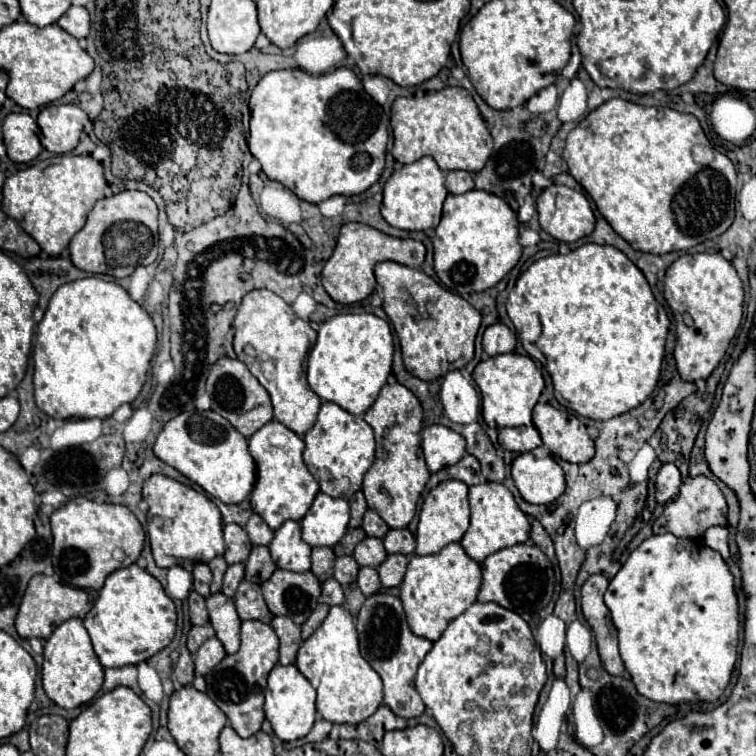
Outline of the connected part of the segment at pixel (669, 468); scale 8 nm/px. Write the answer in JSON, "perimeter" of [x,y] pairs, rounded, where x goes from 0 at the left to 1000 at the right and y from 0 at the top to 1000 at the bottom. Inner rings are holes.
{"perimeter":[[[878,614],[868,630],[868,661],[873,667],[892,661],[897,656],[899,640],[902,635],[899,635],[899,622],[894,619],[894,614]]]}

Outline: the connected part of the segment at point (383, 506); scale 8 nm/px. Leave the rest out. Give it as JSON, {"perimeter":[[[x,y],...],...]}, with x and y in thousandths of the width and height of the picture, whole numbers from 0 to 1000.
{"perimeter":[[[511,508],[505,511],[497,532],[484,542],[481,556],[492,563],[495,577],[497,577],[497,611],[489,616],[489,622],[481,630],[479,651],[484,656],[484,664],[492,675],[503,677],[503,685],[516,696],[516,698],[537,698],[542,688],[550,680],[550,664],[569,632],[569,622],[561,611],[561,601],[556,598],[556,571],[558,571],[558,537],[553,526],[532,508]]]}

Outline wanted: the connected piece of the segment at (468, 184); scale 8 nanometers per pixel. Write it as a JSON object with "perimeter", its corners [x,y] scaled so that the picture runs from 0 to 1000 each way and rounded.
{"perimeter":[[[601,225],[590,230],[590,249],[595,257],[614,257],[627,249],[627,235],[622,228]]]}

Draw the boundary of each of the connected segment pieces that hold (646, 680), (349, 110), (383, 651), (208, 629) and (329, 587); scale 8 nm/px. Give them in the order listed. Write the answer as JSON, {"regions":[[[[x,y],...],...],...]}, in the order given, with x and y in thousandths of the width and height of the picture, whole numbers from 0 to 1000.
{"regions":[[[[870,706],[852,714],[807,767],[799,786],[810,823],[817,833],[820,865],[825,881],[849,921],[868,929],[899,931],[934,926],[944,929],[955,921],[968,897],[976,870],[976,791],[971,765],[950,730],[923,714],[907,714],[907,722],[892,706]]],[[[460,90],[413,101],[402,93],[354,95],[331,124],[331,185],[333,206],[347,217],[347,228],[405,267],[426,267],[437,259],[468,259],[500,241],[508,225],[513,188],[513,156],[500,135],[479,116],[474,101]]],[[[516,786],[487,788],[471,817],[471,833],[476,841],[479,870],[503,892],[508,902],[508,931],[529,950],[556,947],[561,942],[561,929],[548,910],[548,892],[553,878],[569,862],[571,849],[542,836],[529,791]]],[[[278,825],[254,828],[254,833],[249,836],[249,860],[251,860],[251,865],[257,865],[280,841],[283,841],[283,831]]],[[[434,765],[434,767],[426,772],[426,788],[423,788],[423,796],[434,799],[434,802],[442,802],[442,799],[452,799],[452,796],[455,796],[452,775],[450,775],[442,765]]]]}

